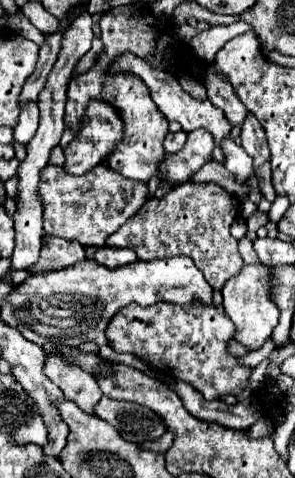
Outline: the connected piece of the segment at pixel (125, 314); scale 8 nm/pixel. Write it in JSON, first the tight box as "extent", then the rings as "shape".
{"extent":[105,303,251,401],"shape":[[[131,303],[113,315],[105,335],[113,351],[133,353],[165,375],[193,385],[207,401],[239,395],[251,375],[251,369],[237,365],[237,359],[227,353],[227,341],[233,339],[233,323],[229,323],[223,307],[203,303],[193,303],[189,307],[173,303],[141,307]]]}

